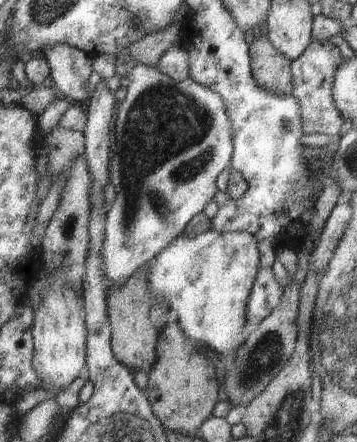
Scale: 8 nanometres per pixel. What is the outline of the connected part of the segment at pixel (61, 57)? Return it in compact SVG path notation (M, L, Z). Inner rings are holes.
M57 43L52 47L46 48L40 53L48 60L52 70L50 83L58 87L65 97L69 97L72 102L81 104L89 96L89 74L93 74L92 56L83 52L80 48L71 46L67 43Z

